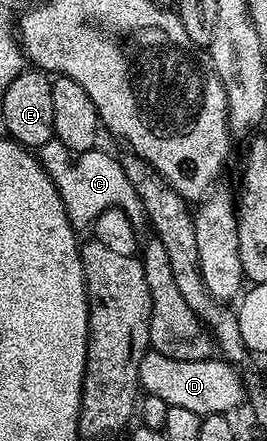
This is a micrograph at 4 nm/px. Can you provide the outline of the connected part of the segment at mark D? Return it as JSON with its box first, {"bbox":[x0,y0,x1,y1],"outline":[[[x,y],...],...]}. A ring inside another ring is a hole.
{"bbox":[138,349,246,417],"outline":[[[150,349],[142,357],[138,377],[144,395],[162,397],[168,407],[190,409],[190,413],[198,413],[202,417],[232,413],[235,407],[243,408],[246,403],[241,372],[220,357],[178,361]]]}

